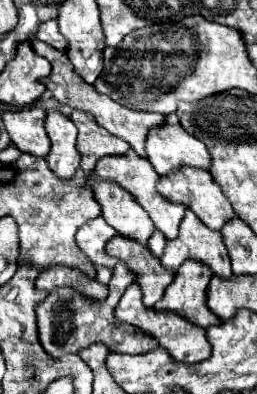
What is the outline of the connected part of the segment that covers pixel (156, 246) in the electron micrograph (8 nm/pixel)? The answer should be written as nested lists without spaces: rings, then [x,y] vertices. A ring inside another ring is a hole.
[[[156,230],[156,232],[152,234],[152,238],[148,240],[148,248],[150,248],[152,256],[156,256],[156,258],[162,256],[162,252],[164,252],[164,248],[166,248],[166,238],[162,236],[162,232]]]

